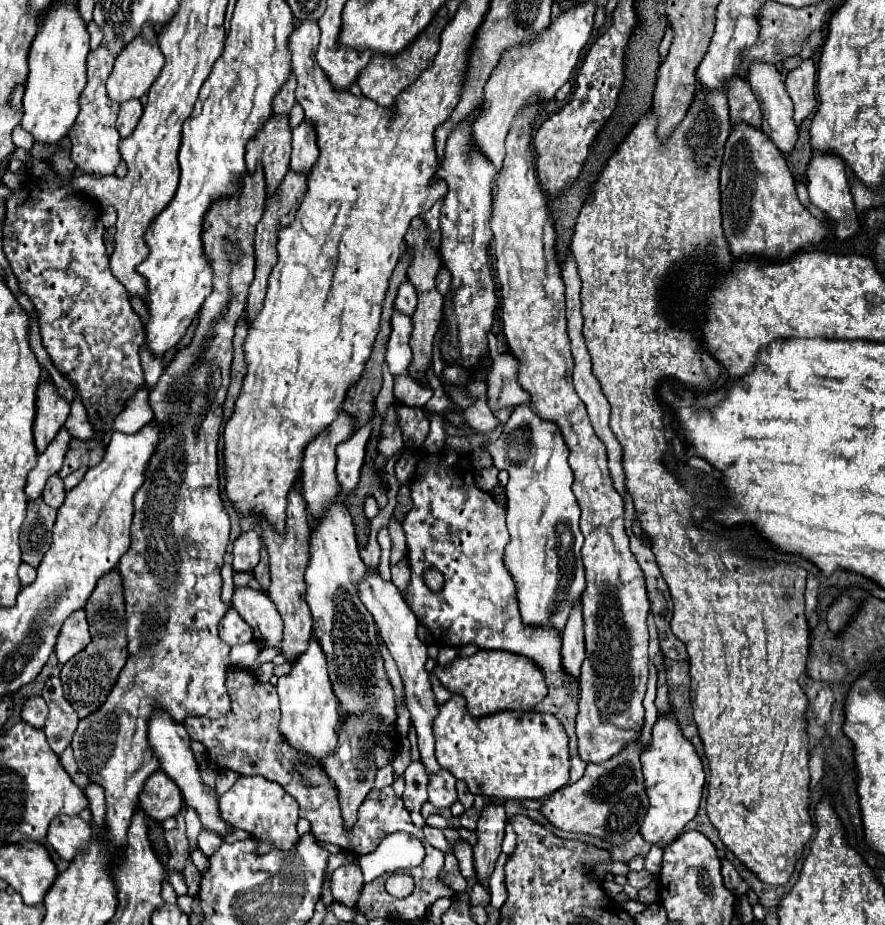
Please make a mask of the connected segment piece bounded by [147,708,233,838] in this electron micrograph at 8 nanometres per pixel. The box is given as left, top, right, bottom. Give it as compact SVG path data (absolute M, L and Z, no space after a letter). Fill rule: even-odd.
M155 708L149 722L151 724L149 724L149 736L147 738L149 738L149 746L151 746L153 754L159 760L161 770L181 788L181 794L185 798L185 804L191 806L197 812L203 828L209 830L209 832L219 834L221 838L225 838L229 832L233 832L233 826L229 826L221 818L221 812L219 812L219 794L215 790L207 790L205 784L203 784L201 770L199 770L199 764L197 764L195 754L191 750L191 738L187 734L185 726L181 722L173 720L171 714L165 708Z

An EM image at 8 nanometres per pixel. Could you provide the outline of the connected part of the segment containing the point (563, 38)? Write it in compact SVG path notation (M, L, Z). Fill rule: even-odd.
M587 2L581 6L575 6L563 14L557 16L545 28L545 32L529 46L519 46L513 50L507 50L491 74L489 82L485 84L485 96L481 104L481 114L473 122L473 134L471 134L471 146L479 148L479 152L495 164L495 168L501 168L505 158L505 138L511 130L513 120L521 112L523 106L531 98L539 98L539 104L547 104L555 100L555 92L569 80L575 64L579 62L579 56L589 42L591 30L593 30L593 14L595 4Z

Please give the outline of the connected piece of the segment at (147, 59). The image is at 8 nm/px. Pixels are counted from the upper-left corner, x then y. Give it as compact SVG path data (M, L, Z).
M147 28L147 32L143 32L143 36L137 36L131 42L131 48L127 48L127 52L121 52L115 58L115 68L107 80L109 98L117 104L123 104L133 98L141 98L149 90L153 80L159 76L163 64L165 64L165 58L157 46L157 36L155 36L155 32L151 32L151 28Z

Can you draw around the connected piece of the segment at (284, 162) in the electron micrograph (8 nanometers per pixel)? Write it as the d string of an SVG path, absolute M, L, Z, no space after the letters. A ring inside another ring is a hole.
M275 116L267 120L263 132L251 144L247 144L247 170L255 174L257 162L263 164L267 180L267 196L275 196L281 180L289 172L291 156L291 130L287 116Z

